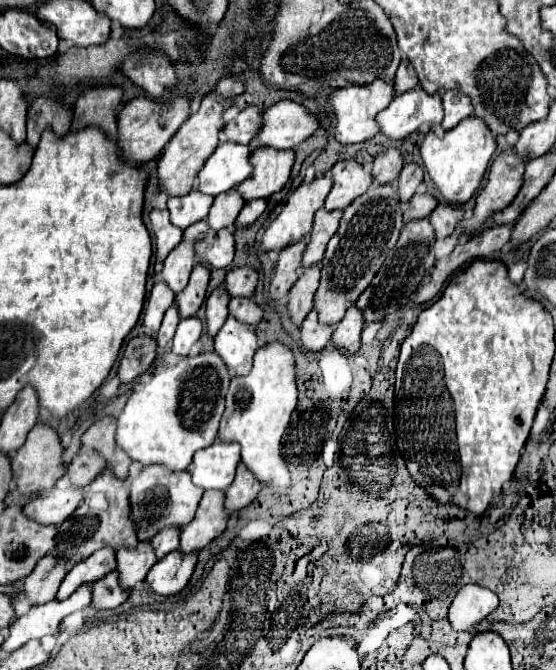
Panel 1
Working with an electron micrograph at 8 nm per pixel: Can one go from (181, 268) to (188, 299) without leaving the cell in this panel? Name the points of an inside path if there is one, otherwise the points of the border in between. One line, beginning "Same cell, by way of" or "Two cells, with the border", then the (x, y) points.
Two cells, with the border (176, 293), (182, 292), (187, 287), (193, 268), (196, 266), (196, 263), (198, 261)

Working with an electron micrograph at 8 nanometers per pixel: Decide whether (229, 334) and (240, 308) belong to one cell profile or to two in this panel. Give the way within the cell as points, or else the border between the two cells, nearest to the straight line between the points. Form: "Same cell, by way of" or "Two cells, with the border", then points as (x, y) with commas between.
Two cells, with the border (230, 315), (232, 315), (232, 317), (237, 318), (237, 320), (239, 322), (242, 322), (244, 325), (251, 325), (255, 327)

